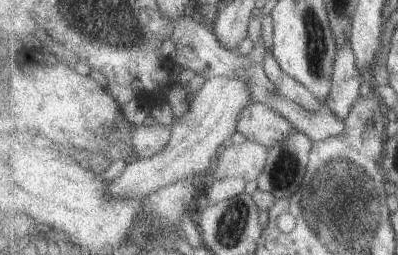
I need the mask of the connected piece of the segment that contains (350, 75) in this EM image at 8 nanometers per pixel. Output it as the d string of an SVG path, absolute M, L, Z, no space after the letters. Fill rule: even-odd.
M351 42L342 44L337 53L333 76L334 88L328 107L346 120L361 97L360 87L365 78L360 73L357 56Z

